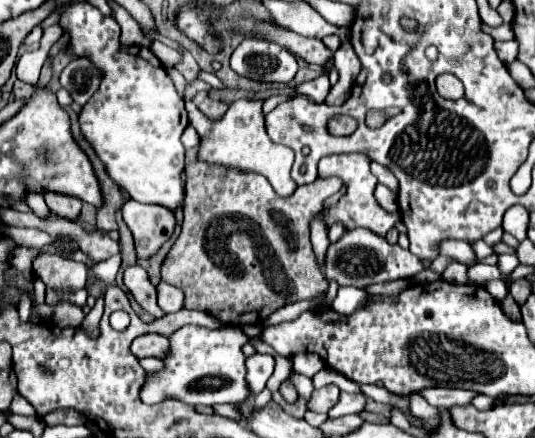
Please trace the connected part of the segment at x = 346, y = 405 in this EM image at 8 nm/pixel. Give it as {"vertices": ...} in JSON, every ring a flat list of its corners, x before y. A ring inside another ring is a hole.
{"vertices":[[342,392,338,404,328,412,328,418,340,418,346,414,360,414,364,410,364,394]]}

